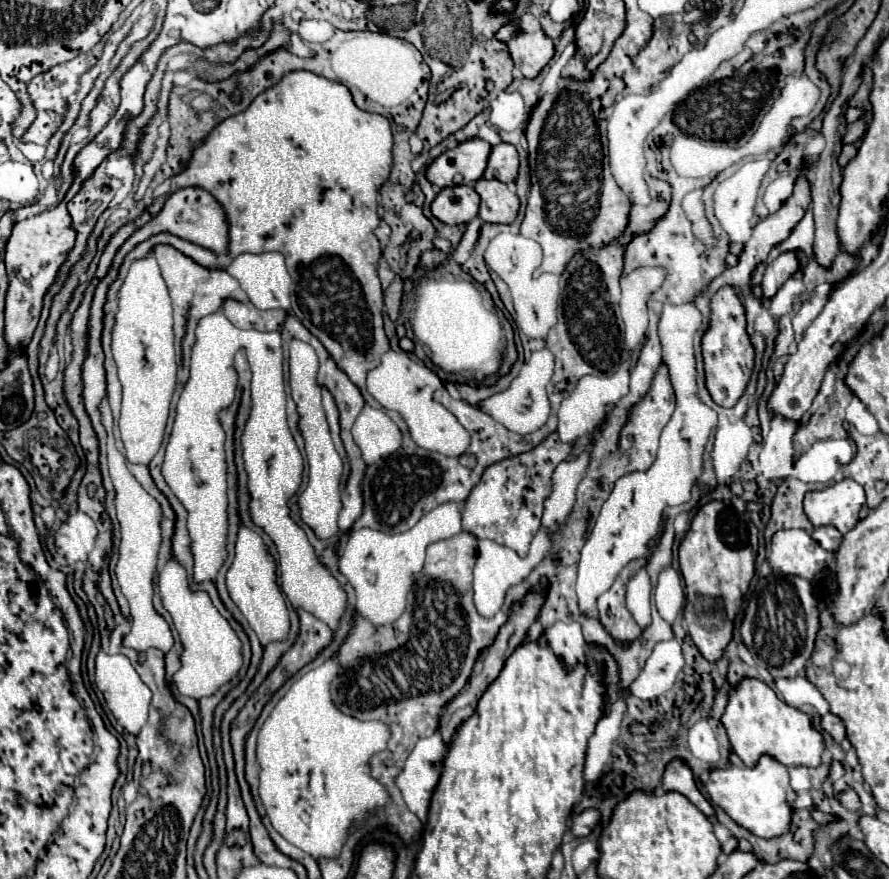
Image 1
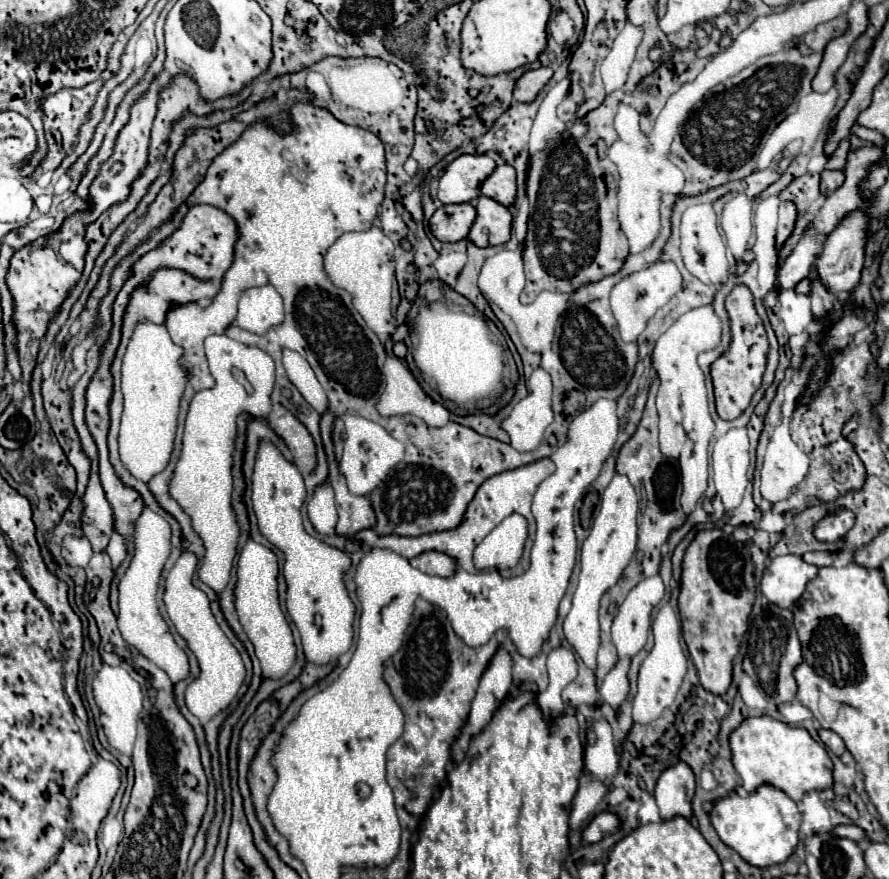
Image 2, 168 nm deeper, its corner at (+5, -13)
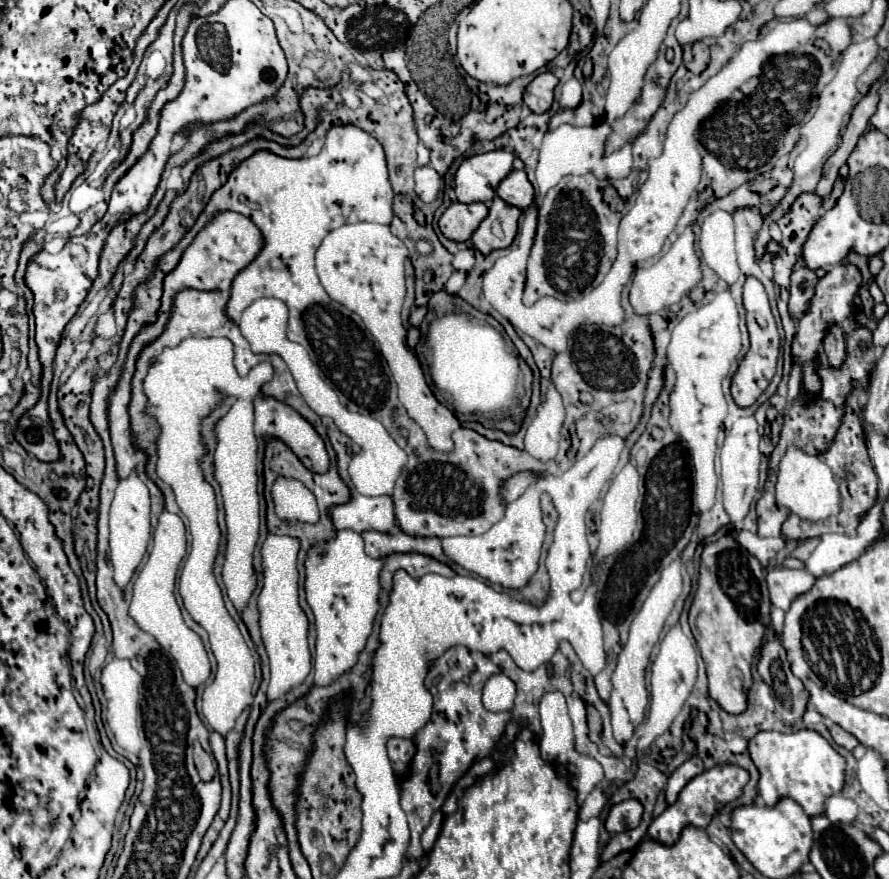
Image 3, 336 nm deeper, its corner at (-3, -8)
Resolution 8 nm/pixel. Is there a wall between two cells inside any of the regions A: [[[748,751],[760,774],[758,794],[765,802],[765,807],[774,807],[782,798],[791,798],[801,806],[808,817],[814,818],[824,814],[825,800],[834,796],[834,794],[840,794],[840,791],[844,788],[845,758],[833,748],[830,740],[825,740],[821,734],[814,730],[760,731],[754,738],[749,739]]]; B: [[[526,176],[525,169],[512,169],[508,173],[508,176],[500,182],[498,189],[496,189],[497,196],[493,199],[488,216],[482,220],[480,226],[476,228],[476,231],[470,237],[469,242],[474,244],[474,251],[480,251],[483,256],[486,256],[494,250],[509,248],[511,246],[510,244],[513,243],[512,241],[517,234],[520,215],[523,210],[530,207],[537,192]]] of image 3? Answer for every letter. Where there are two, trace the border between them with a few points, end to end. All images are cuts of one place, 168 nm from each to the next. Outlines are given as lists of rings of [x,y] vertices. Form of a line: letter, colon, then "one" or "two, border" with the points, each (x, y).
A: one
B: two, border (497, 196), (509, 205), (521, 211)

